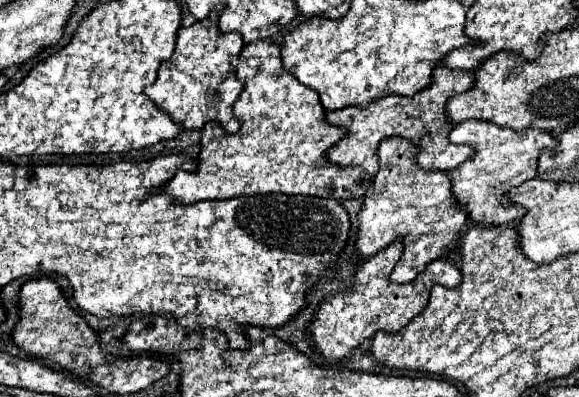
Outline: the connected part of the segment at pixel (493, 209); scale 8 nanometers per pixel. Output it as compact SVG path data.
M480 120L460 122L460 126L454 126L450 130L448 140L454 144L472 146L476 152L472 158L462 162L454 170L448 170L448 178L452 182L454 200L468 212L468 218L478 226L504 226L514 224L516 218L520 220L520 214L524 210L512 206L508 198L504 198L504 194L508 194L510 188L534 178L540 150L556 146L552 134L548 132L526 130L524 134L520 134L508 128L500 128L494 122Z

